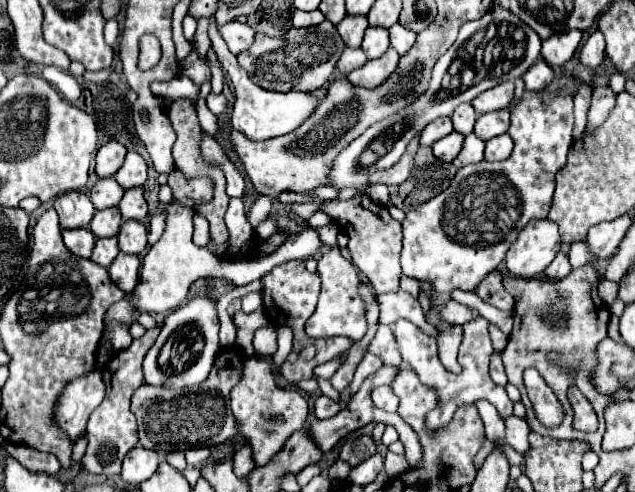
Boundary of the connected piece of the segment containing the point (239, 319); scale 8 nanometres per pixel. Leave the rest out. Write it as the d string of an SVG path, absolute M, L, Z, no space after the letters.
M263 309L259 311L253 311L253 313L243 313L243 311L237 311L233 315L233 323L237 327L237 345L241 347L243 353L251 355L253 347L251 347L251 339L253 339L253 333L261 327L267 327L271 321L269 317L265 315Z

